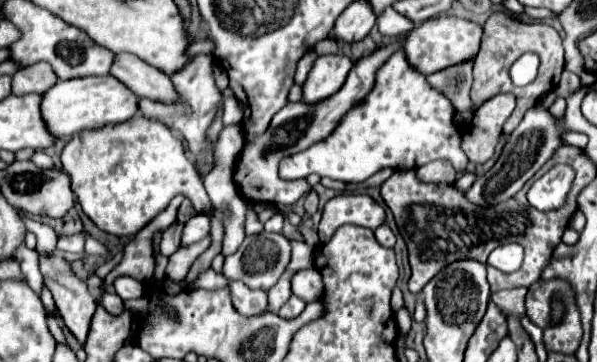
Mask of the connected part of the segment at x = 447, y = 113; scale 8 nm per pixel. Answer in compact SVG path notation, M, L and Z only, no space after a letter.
M404 53L392 55L378 71L374 87L364 97L364 103L356 103L336 125L330 137L314 143L310 149L286 157L280 163L280 177L294 181L312 173L346 183L360 183L372 177L382 167L392 169L418 169L434 159L452 161L460 173L466 169L466 155L460 149L462 133L454 123L452 103L426 83L426 77L414 71Z

